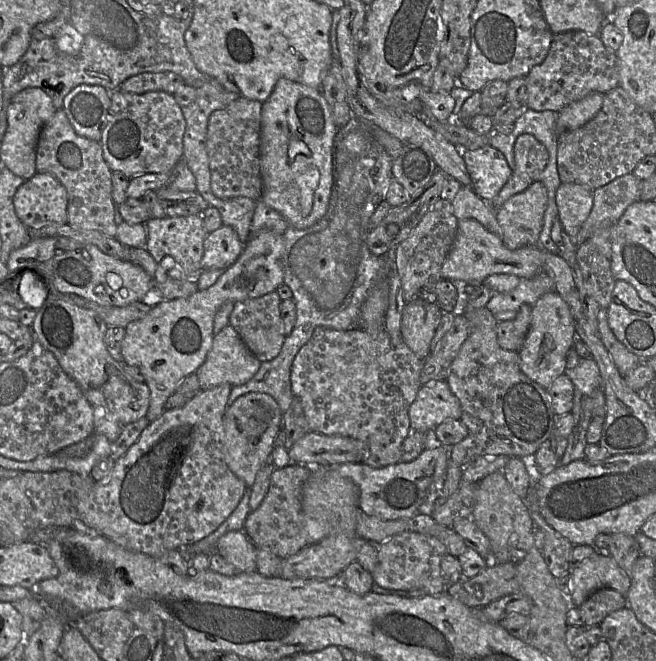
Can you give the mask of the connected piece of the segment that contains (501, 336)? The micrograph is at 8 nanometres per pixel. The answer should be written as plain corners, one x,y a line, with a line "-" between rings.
522,304
513,320
499,322
496,327
499,345
505,350
519,352
529,331
531,318
532,306

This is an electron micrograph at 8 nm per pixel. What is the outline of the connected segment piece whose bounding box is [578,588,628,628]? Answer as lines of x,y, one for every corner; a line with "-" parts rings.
602,588
592,593
578,608
584,626
599,626
610,613
626,607
626,598
614,589

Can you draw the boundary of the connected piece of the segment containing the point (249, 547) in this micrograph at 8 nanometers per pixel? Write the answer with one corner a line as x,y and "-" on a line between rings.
244,530
230,531
222,535
215,553
232,564
238,572
256,571
257,548

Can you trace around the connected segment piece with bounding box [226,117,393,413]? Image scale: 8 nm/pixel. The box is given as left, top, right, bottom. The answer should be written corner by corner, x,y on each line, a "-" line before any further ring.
352,117
349,122
337,130
331,151
332,187
325,215
313,226
296,229
288,226
282,234
285,242
281,259
284,273
283,283
292,291
296,306
296,321
292,332
285,337
279,354
270,361
261,362
256,374
246,383
233,386
226,406
229,407
239,396
250,392
265,393
274,398
284,413
293,399
291,390
291,367
298,351
309,341
317,327
335,330
349,330
358,327
361,307
371,288
380,280
387,279
385,256
372,254
366,244
370,232
368,223
377,206
384,200
385,192
392,177
392,158
369,132
371,122
363,122

